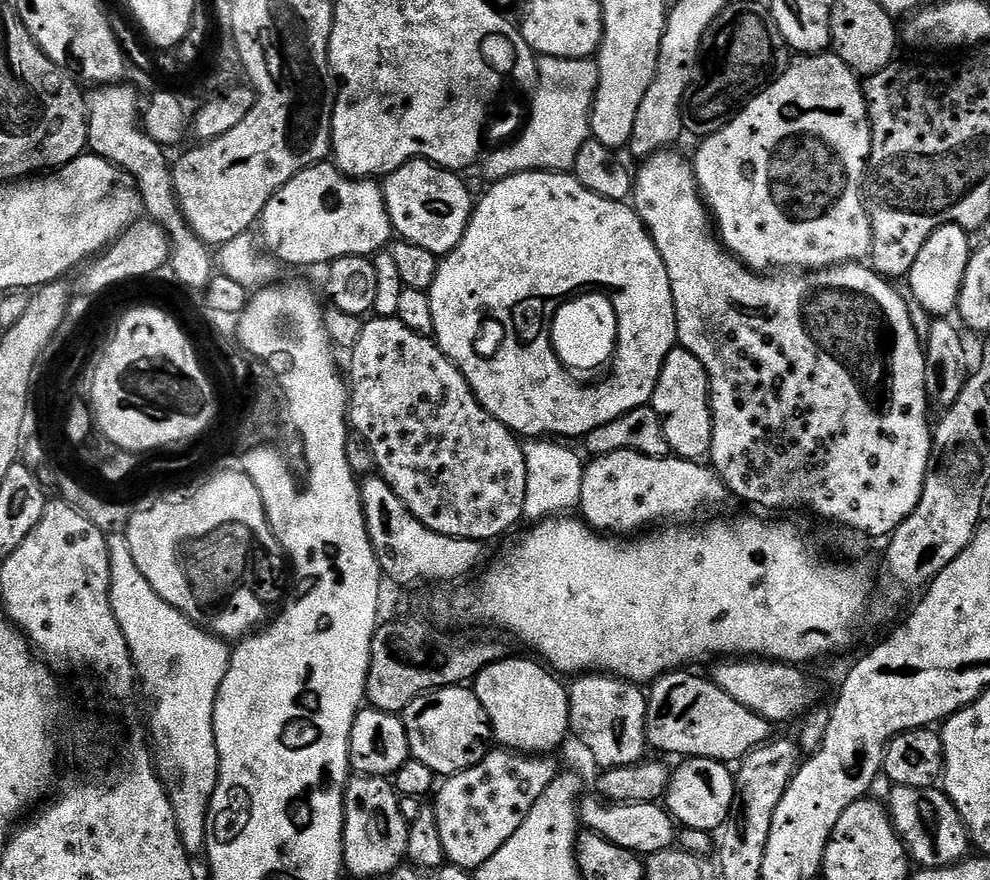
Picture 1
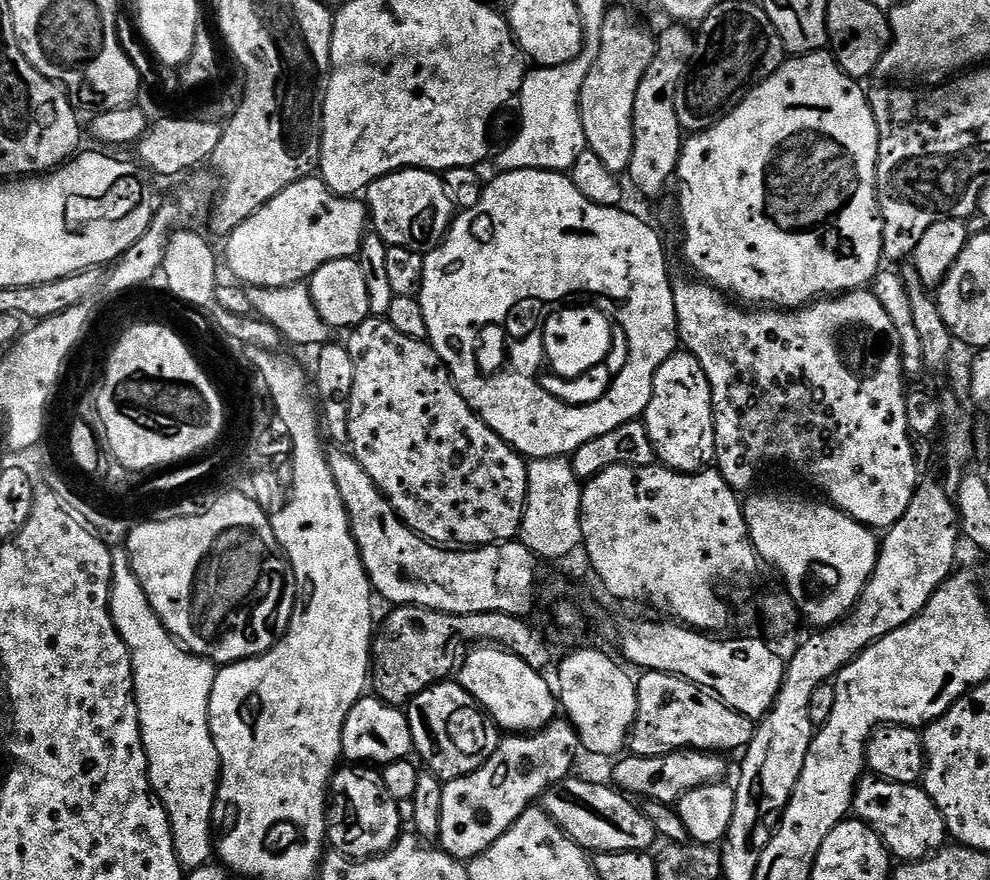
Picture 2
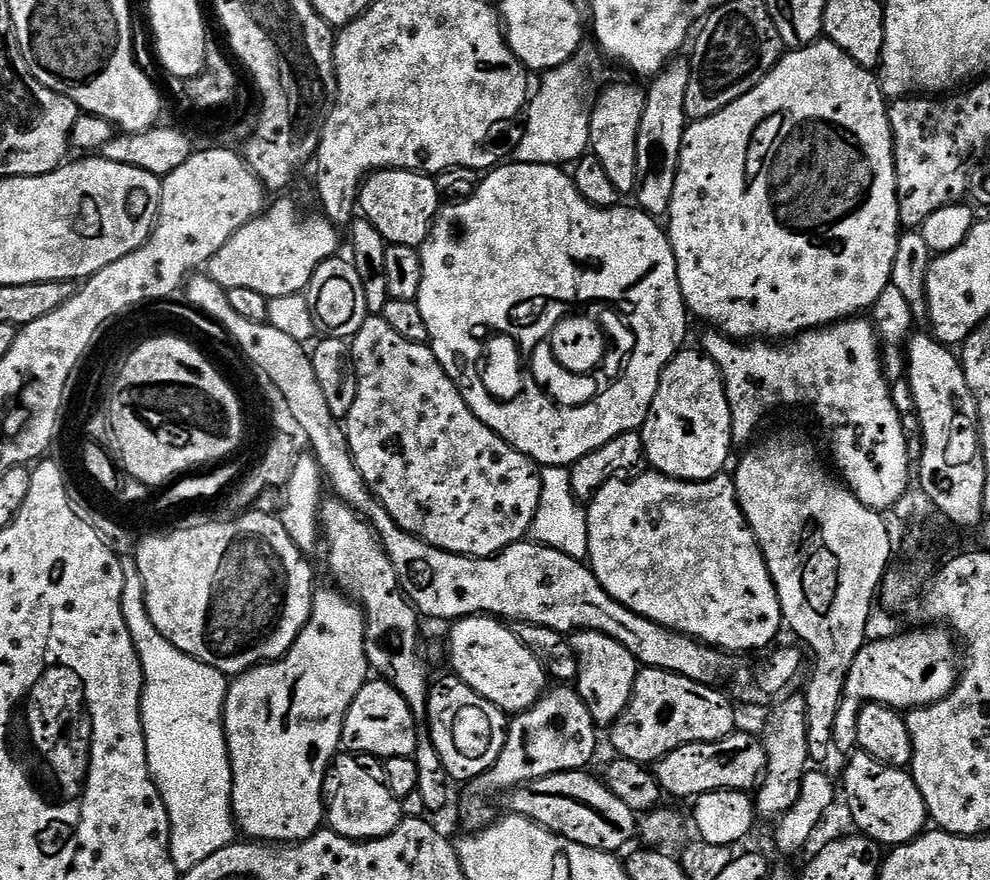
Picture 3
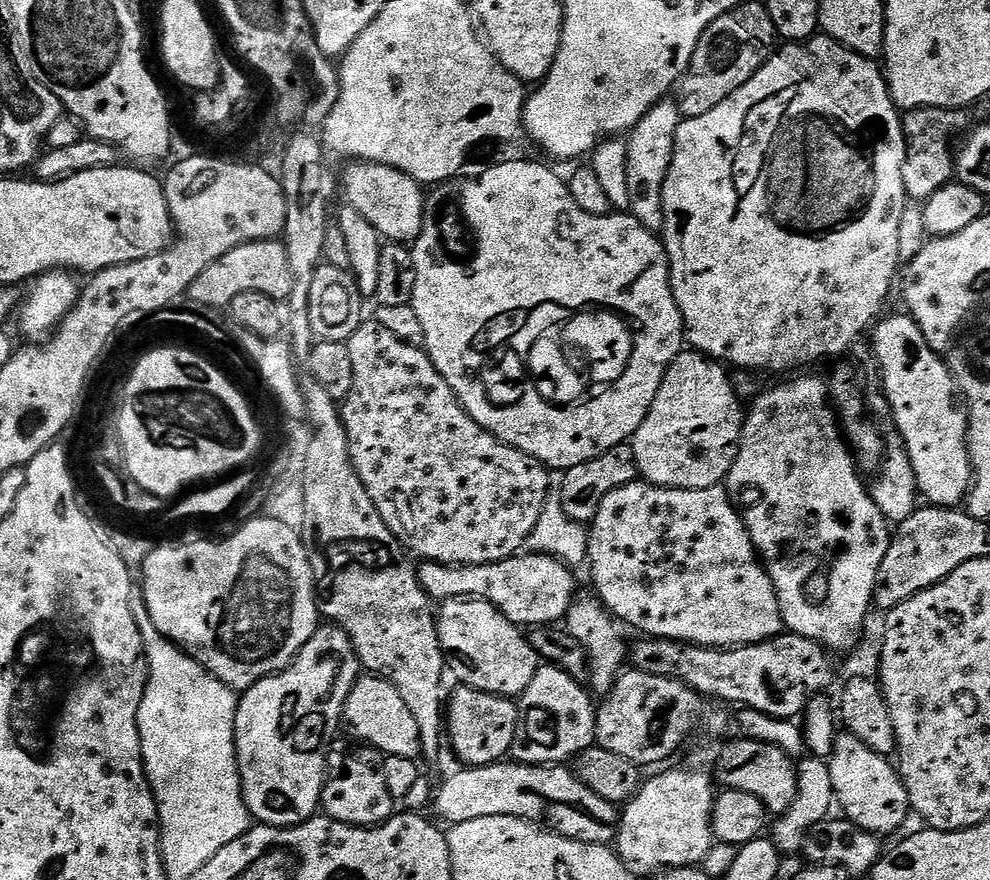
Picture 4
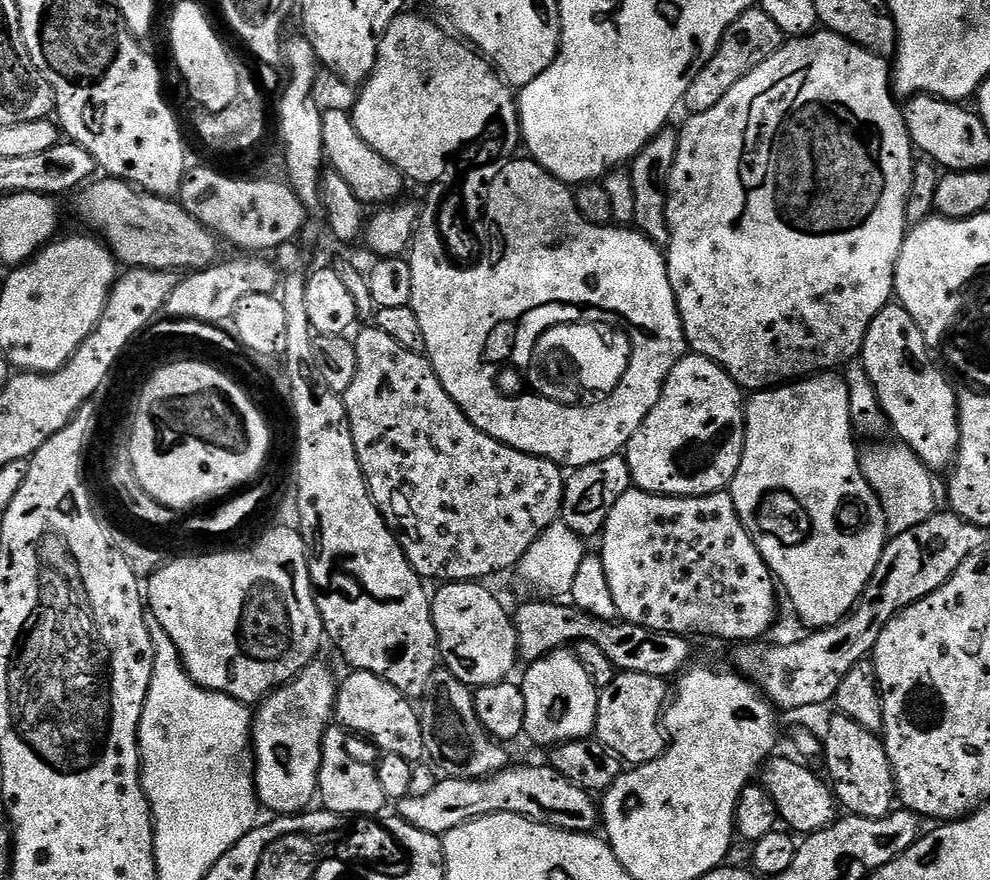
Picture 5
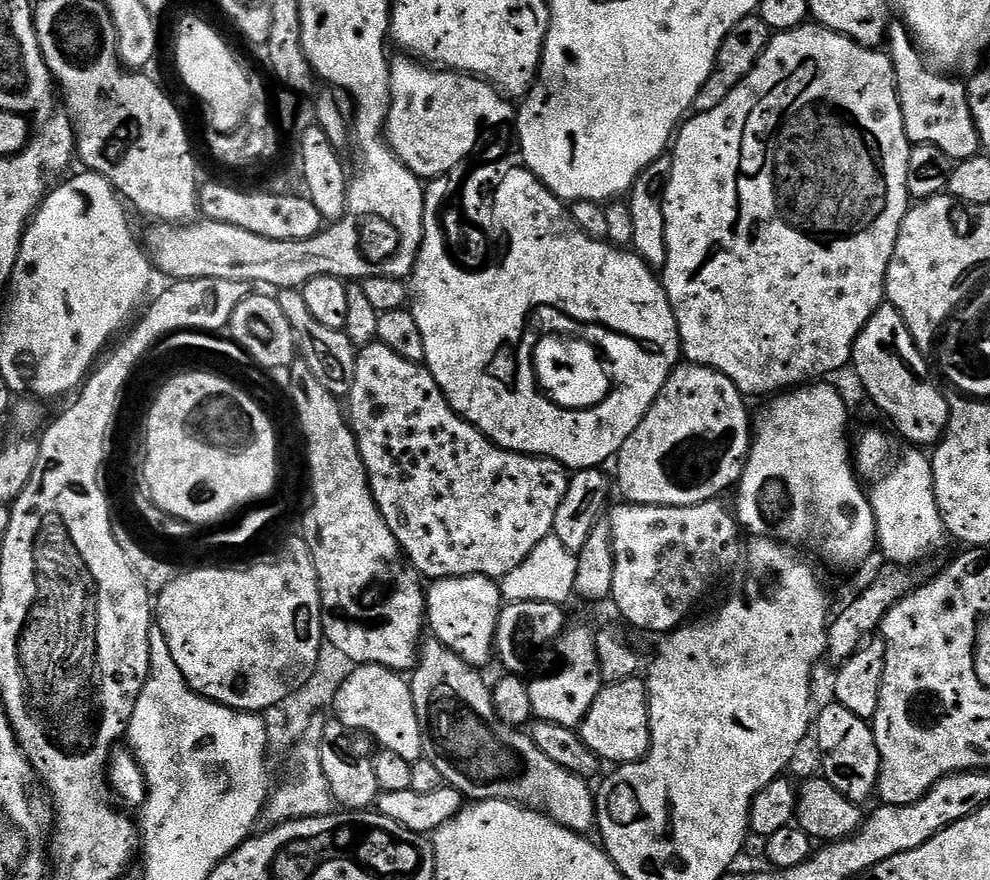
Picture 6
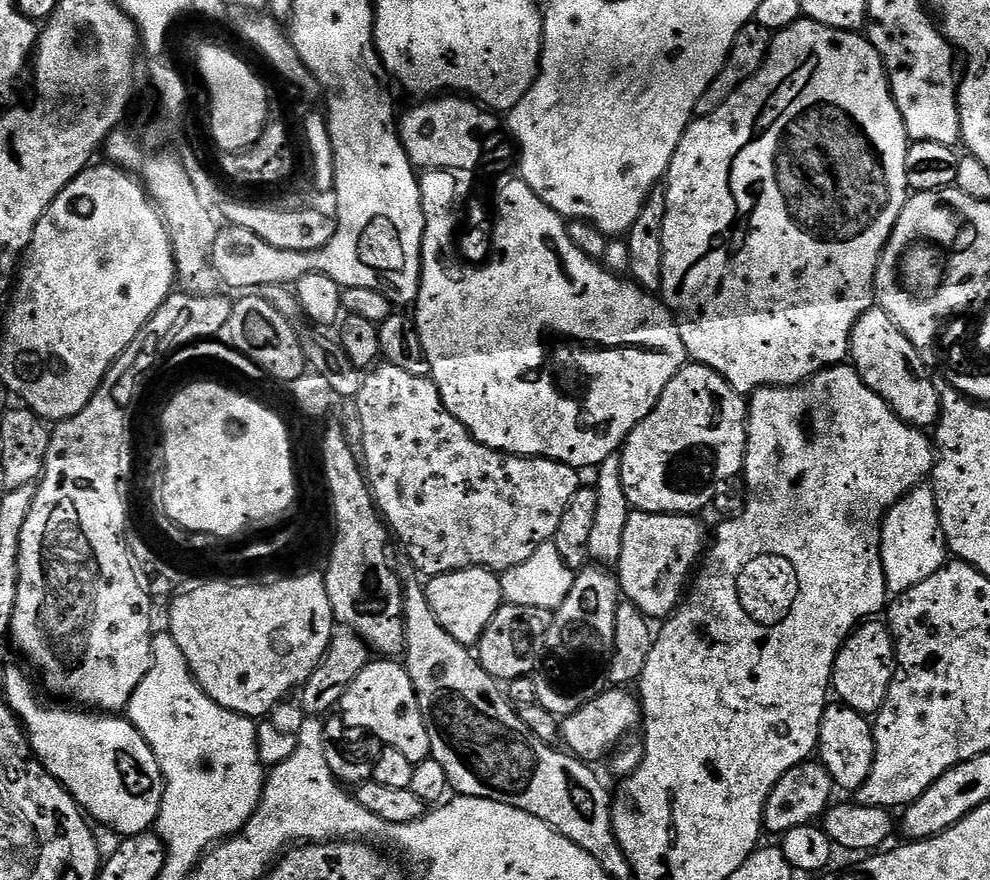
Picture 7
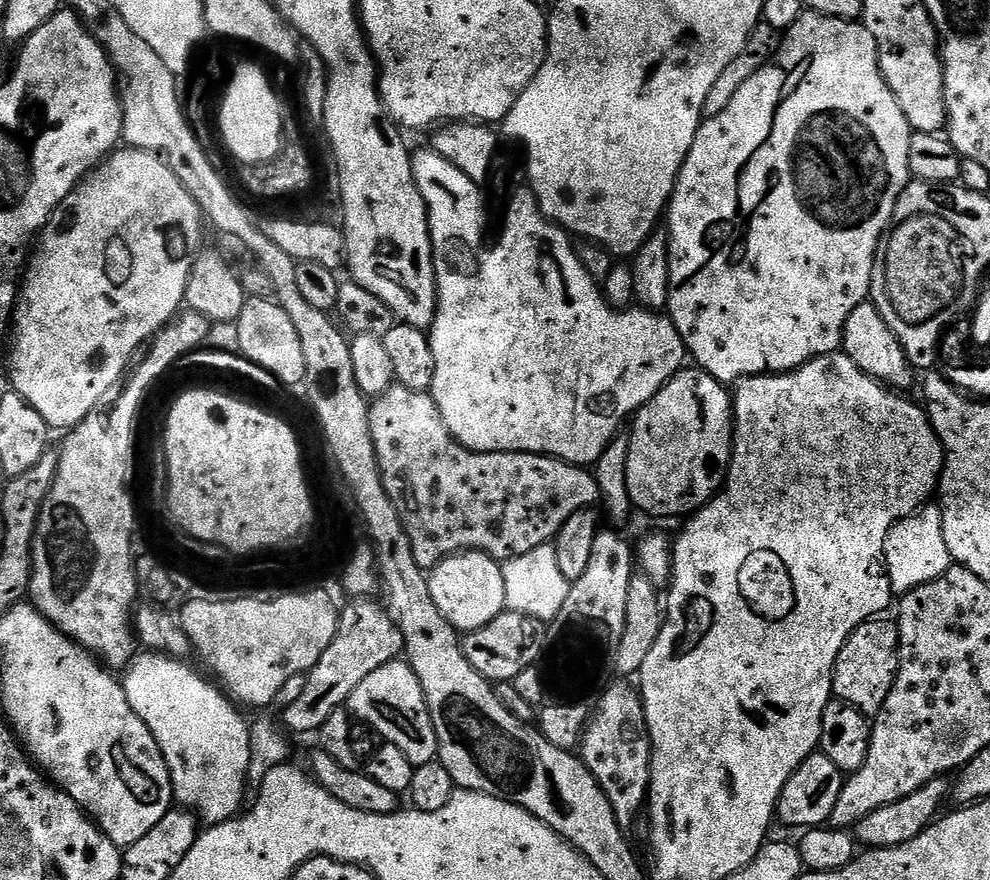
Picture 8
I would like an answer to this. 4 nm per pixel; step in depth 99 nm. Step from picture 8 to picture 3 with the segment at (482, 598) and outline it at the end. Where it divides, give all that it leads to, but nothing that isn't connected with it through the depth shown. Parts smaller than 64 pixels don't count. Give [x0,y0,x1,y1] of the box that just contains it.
[448,615,546,714]

